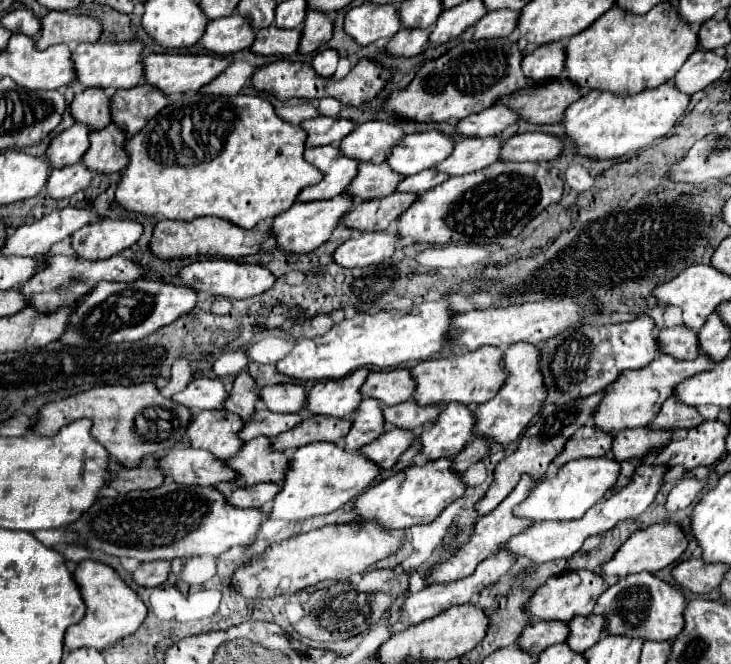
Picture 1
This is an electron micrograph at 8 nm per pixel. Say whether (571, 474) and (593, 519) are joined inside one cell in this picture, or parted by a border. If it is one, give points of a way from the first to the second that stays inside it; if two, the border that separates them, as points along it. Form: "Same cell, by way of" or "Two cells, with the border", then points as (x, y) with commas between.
Two cells, with the border (532, 524), (545, 521), (576, 521), (578, 518), (583, 518), (584, 514), (592, 509), (592, 506), (595, 506), (599, 501), (603, 501), (614, 490)

